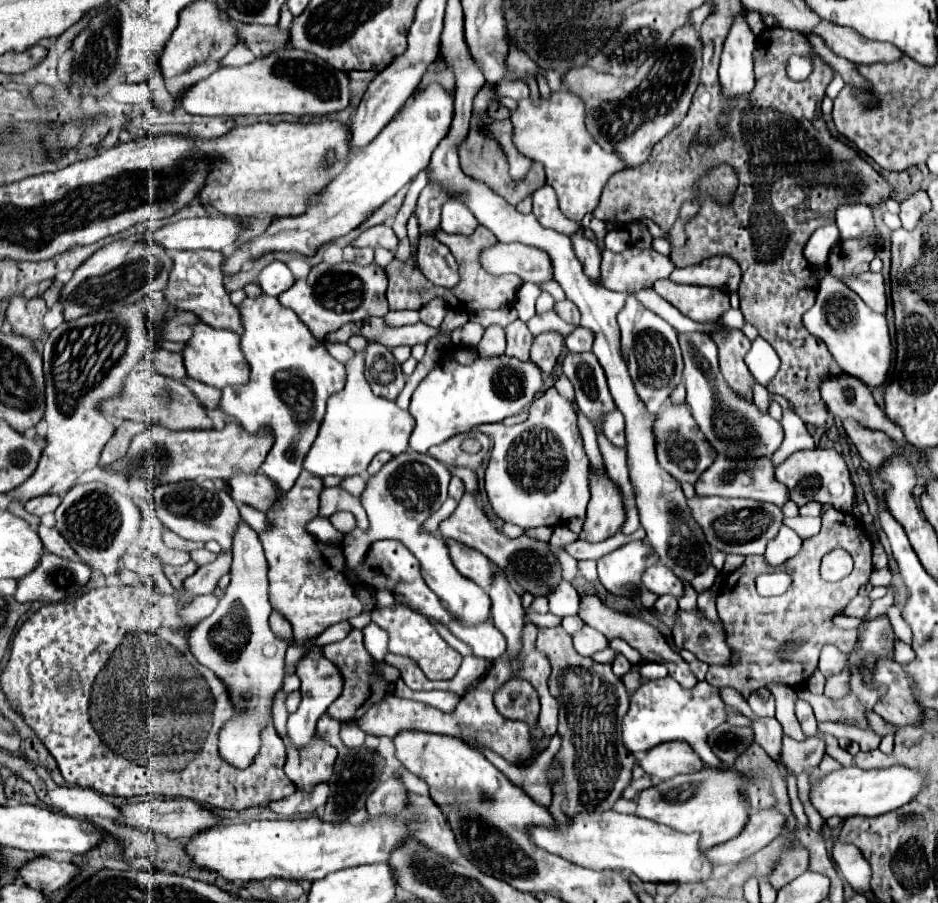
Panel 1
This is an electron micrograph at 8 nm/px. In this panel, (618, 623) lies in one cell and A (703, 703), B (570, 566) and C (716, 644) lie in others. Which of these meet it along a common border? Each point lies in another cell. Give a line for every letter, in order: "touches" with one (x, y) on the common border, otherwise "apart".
A: touches (680, 684)
B: apart
C: touches (673, 645)

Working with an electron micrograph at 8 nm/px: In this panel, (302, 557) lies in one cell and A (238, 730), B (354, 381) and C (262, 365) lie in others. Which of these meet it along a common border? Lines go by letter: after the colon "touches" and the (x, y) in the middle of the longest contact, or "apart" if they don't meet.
A: touches (267, 570)
B: touches (312, 473)
C: touches (294, 482)

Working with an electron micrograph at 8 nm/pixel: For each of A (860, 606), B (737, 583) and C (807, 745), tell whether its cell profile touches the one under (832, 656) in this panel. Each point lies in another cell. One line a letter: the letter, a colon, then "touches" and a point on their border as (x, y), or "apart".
A: apart
B: touches (831, 646)
C: apart

